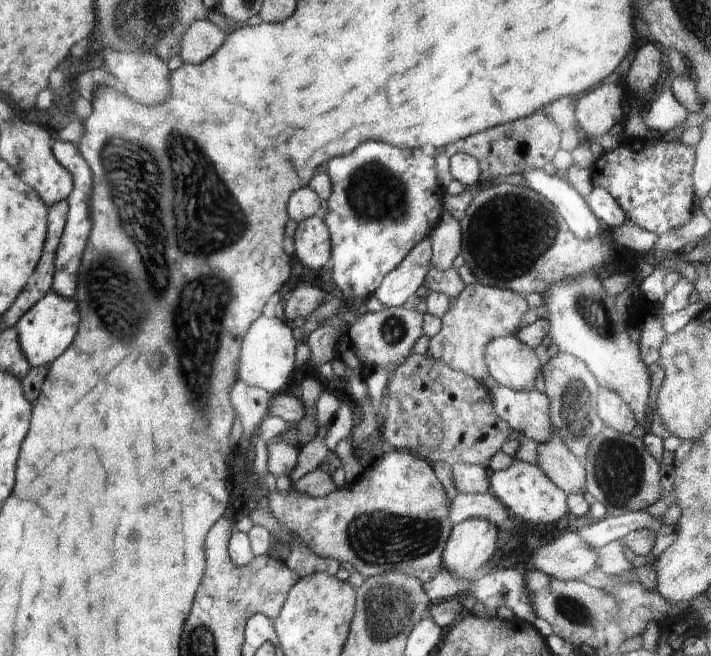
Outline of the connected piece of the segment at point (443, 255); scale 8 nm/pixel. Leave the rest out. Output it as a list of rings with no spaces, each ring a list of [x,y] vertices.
[[[442,212],[436,225],[428,236],[432,244],[431,266],[448,270],[462,249],[459,221],[448,212]]]

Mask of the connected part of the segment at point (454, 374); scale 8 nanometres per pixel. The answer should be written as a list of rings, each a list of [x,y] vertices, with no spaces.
[[[411,353],[390,376],[382,404],[384,438],[390,448],[411,452],[431,464],[473,464],[488,469],[489,460],[508,441],[511,428],[496,416],[490,389],[432,356]]]

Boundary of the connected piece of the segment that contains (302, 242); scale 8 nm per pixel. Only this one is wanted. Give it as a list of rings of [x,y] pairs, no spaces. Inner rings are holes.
[[[321,213],[298,222],[293,238],[294,259],[314,272],[325,266],[331,257],[331,241]]]

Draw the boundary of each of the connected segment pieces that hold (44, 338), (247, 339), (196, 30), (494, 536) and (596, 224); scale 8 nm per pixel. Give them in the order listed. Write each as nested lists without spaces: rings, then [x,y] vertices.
[[[51,290],[18,320],[15,327],[21,348],[32,367],[50,366],[72,344],[80,324],[78,312],[76,300],[64,298],[56,290]]]
[[[260,315],[252,322],[244,335],[237,370],[238,380],[250,386],[263,388],[272,396],[286,391],[292,382],[293,371],[296,367],[296,344],[292,329],[286,325],[284,319]]]
[[[207,18],[195,20],[181,38],[179,55],[184,63],[200,64],[224,44],[227,33]]]
[[[471,518],[455,524],[443,550],[443,568],[461,579],[472,581],[476,572],[488,565],[496,554],[500,532],[496,525],[484,519]]]
[[[526,170],[523,174],[526,186],[548,200],[564,222],[568,230],[583,240],[598,236],[603,225],[587,206],[585,199],[570,186],[561,174],[550,176],[544,170]]]

